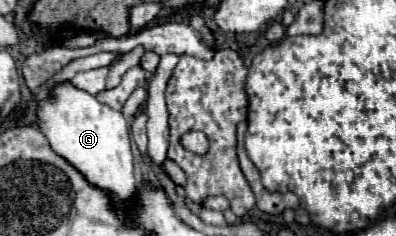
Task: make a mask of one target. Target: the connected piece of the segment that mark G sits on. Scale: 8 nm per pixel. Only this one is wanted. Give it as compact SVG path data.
M65 81L49 91L49 99L37 101L37 125L49 139L51 149L79 169L89 183L107 189L115 203L135 197L137 181L133 175L131 139L121 111L99 103L87 91Z

